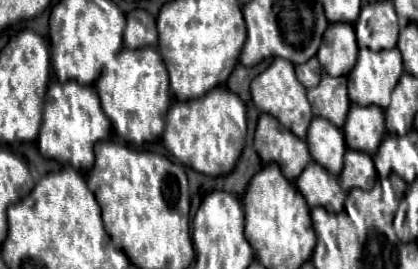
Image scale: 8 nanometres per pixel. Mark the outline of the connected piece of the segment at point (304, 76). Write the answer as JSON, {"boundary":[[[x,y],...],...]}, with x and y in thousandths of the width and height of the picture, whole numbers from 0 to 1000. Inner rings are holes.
{"boundary":[[[744,212],[734,234],[706,242],[706,271],[711,271],[711,294],[725,309],[725,323],[744,331],[744,323],[754,323],[763,309],[768,242],[763,242],[758,212]]]}

